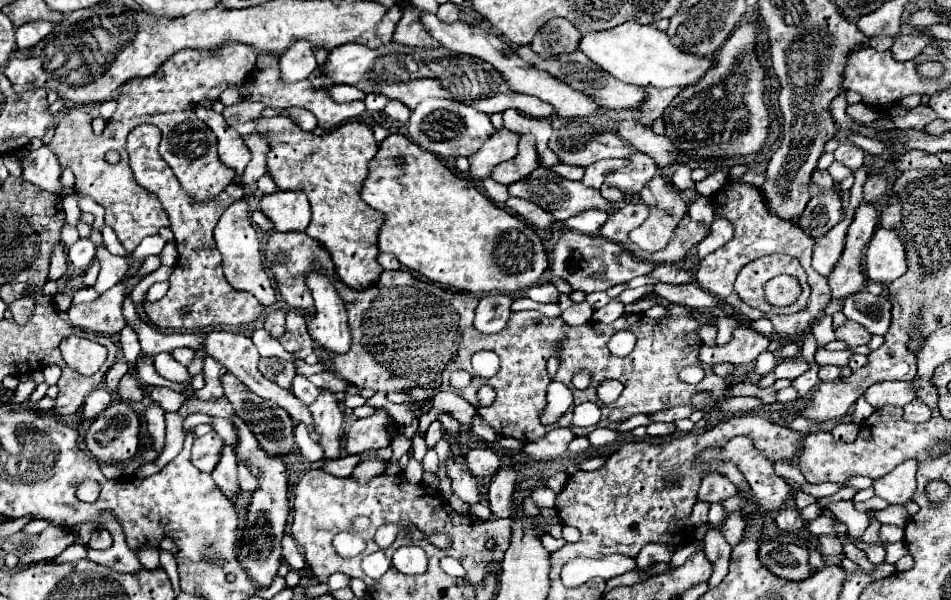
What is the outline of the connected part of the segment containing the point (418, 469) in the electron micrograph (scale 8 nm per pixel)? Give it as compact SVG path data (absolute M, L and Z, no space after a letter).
M411 458L403 471L403 475L408 479L409 483L420 483L423 475L421 463L414 458Z

